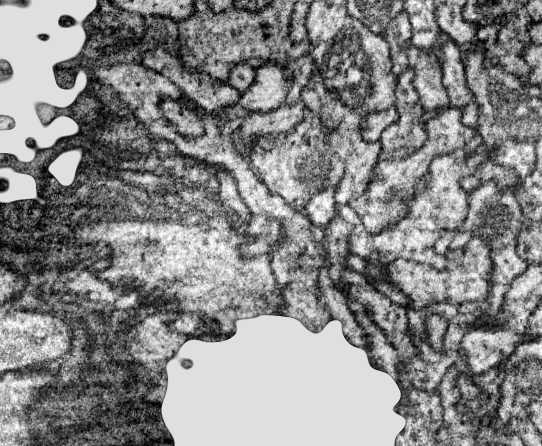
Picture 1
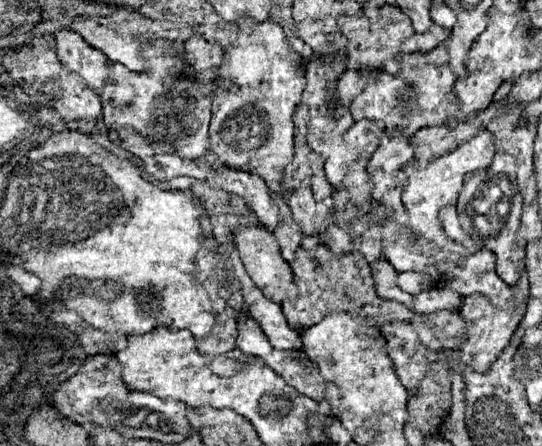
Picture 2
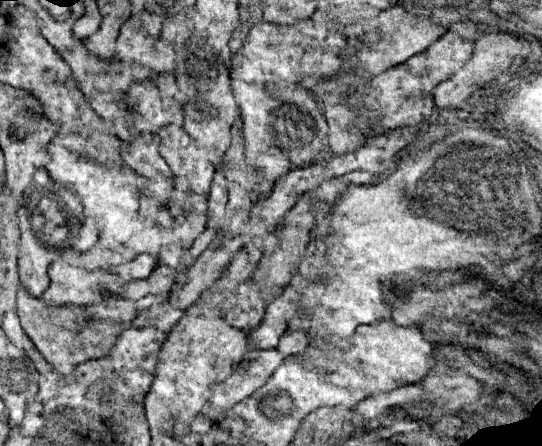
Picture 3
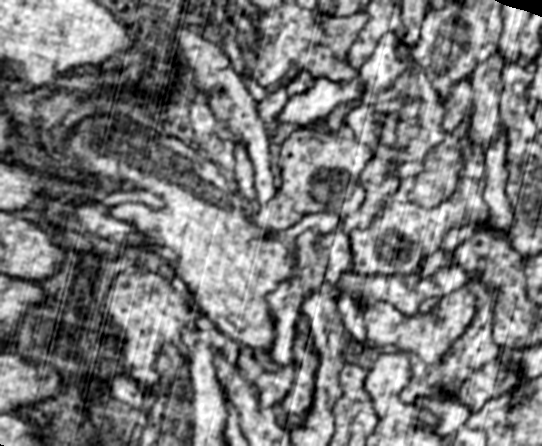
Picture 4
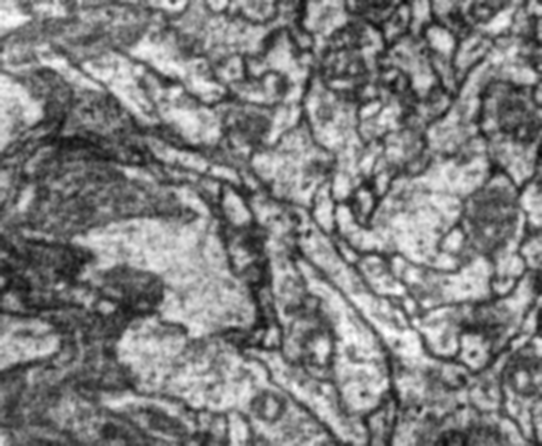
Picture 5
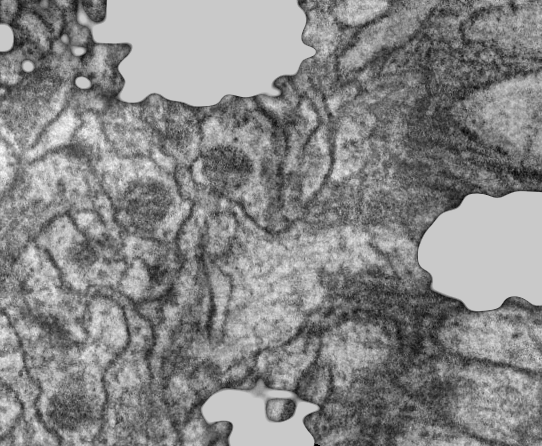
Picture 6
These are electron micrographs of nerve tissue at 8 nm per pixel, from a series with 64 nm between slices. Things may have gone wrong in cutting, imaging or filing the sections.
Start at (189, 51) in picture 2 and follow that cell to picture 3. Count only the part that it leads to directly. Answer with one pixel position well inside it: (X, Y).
(314, 63)

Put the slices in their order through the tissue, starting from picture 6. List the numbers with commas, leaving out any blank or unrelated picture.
6, 4, 1, 5, 3, 2

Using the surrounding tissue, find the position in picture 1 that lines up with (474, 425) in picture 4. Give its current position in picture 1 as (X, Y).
(532, 342)

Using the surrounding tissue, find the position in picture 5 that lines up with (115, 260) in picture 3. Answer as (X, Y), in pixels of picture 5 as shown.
(426, 260)

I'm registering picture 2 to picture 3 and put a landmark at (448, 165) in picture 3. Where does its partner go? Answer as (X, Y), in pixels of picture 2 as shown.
(90, 175)

